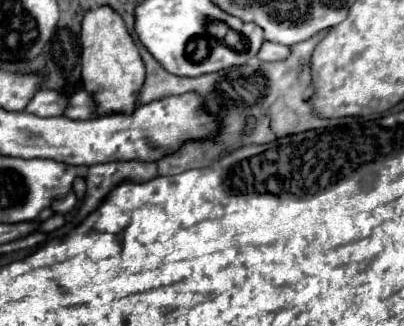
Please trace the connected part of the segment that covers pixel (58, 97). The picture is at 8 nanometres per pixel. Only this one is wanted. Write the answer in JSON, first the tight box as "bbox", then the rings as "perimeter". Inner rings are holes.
{"bbox":[26,90,68,118],"perimeter":[[[40,90],[36,92],[36,96],[32,98],[32,102],[26,106],[26,112],[42,116],[42,118],[50,118],[50,116],[62,116],[66,106],[68,106],[68,96],[60,90]]]}

